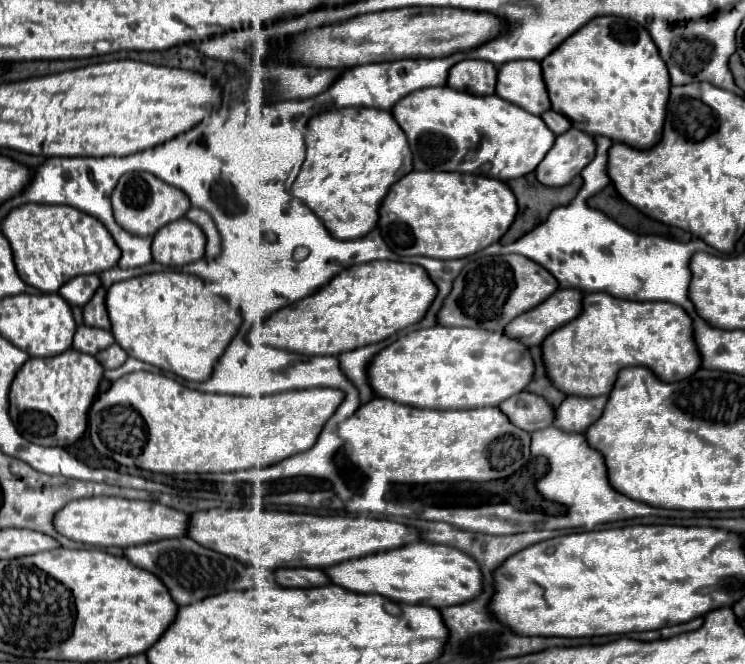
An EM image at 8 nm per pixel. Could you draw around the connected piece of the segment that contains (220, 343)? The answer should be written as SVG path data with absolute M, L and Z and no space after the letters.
M155 272L115 282L107 290L107 310L111 332L131 358L191 382L203 382L211 376L215 360L223 356L243 320L237 306L221 304L205 280L185 272Z

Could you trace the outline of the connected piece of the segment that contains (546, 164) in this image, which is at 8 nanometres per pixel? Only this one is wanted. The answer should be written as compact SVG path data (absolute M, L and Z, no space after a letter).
M571 128L563 136L555 138L553 148L535 170L537 180L545 186L565 186L593 160L593 156L593 138L577 128Z

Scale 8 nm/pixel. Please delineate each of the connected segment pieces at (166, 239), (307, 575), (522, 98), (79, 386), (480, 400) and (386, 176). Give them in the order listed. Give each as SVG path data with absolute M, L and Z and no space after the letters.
M181 218L163 226L153 236L153 260L165 266L185 266L205 256L207 240L203 230L191 220Z
M281 568L275 570L275 580L279 586L287 588L313 588L331 584L329 576L317 568Z
M515 60L511 64L503 64L497 76L497 96L535 116L541 116L547 108L551 108L547 88L543 84L541 64L535 60Z
M67 350L53 358L29 358L17 372L9 392L9 414L19 434L39 446L71 446L87 430L87 412L95 402L103 366L95 356Z
M433 326L415 330L409 336L395 340L383 352L379 352L369 366L369 382L377 396L385 396L395 402L409 406L437 408L437 410L459 410L479 406L499 406L503 400L523 392L533 380L535 364L525 344L509 338L505 332L487 332L481 328L447 328Z
M341 108L337 112L329 110L313 116L305 128L305 146L307 156L297 180L291 186L291 192L301 202L305 202L315 212L315 216L321 218L325 228L339 240L355 240L369 234L377 226L377 210L391 184L413 170L409 144L403 130L391 112L375 108Z

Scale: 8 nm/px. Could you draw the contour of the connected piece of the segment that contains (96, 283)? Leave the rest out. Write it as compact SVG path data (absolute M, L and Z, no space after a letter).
M85 274L85 276L75 276L67 284L59 288L59 294L71 304L71 306L85 306L97 288L101 286L101 278L97 274Z

